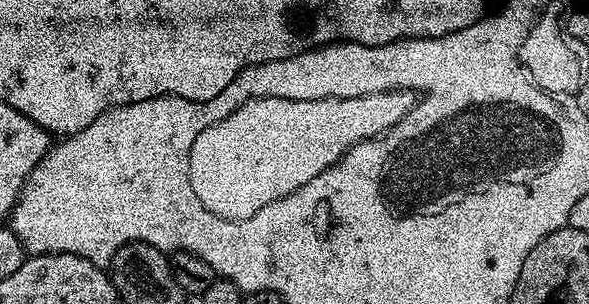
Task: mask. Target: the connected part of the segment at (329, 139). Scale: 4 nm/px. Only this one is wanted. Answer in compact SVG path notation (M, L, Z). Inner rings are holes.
M252 98L247 100L231 116L211 124L191 144L189 153L189 179L195 196L203 208L211 211L216 218L226 218L232 222L245 222L255 212L283 200L291 192L303 188L307 180L315 180L325 170L332 170L344 158L348 150L360 142L369 141L384 131L381 126L369 128L357 120L343 120L343 110L339 106L320 106L319 100L283 100L282 98Z

